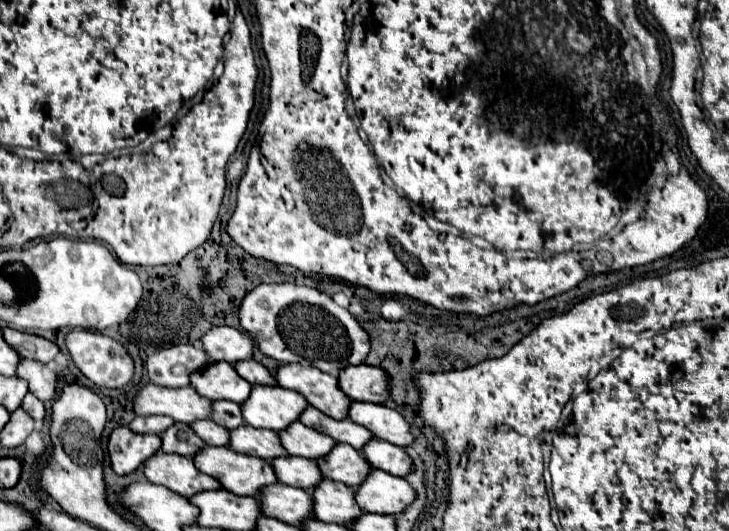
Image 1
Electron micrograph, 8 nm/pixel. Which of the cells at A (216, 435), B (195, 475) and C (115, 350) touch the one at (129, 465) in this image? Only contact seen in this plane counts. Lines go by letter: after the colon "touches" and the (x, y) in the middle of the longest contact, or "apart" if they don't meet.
A: apart
B: touches (149, 456)
C: apart

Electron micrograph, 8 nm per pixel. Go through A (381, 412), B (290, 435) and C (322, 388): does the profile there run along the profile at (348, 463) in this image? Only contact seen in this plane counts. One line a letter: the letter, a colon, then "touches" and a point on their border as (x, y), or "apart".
A: apart
B: touches (328, 453)
C: apart

